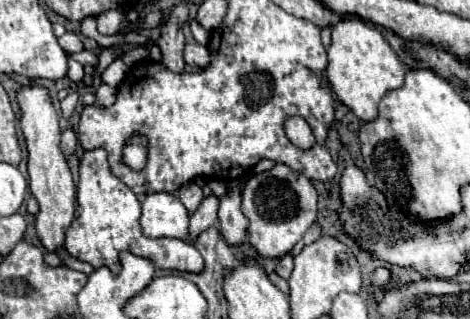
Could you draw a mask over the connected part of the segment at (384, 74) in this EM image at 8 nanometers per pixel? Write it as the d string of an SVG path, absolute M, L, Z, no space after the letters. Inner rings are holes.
M343 18L331 26L331 46L327 48L327 54L327 78L333 92L355 112L355 116L365 122L377 116L377 104L381 96L387 90L399 88L403 84L405 66L401 64L399 56L389 46L385 36L361 18Z

